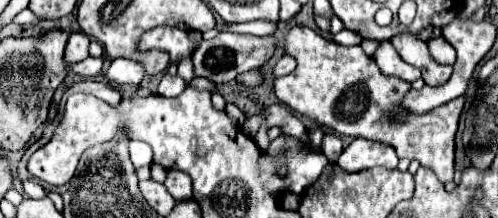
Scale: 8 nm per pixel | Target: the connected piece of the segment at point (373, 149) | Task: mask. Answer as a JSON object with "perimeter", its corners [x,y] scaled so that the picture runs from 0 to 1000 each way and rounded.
{"perimeter":[[[709,638],[709,656],[697,665],[697,683],[685,702],[677,748],[693,784],[729,784],[753,757],[793,775],[801,729],[785,665],[765,665],[757,647],[733,647],[733,638]]]}

